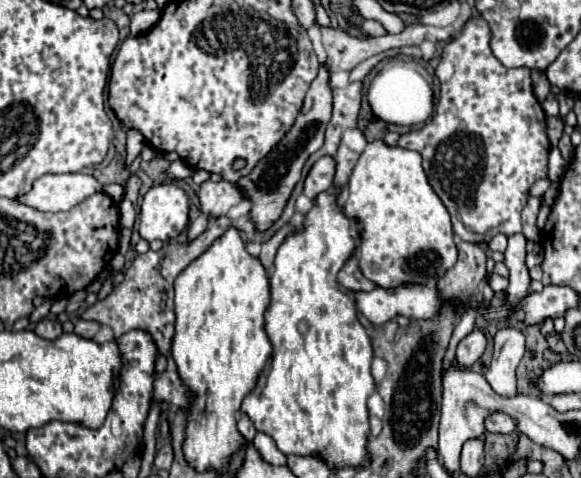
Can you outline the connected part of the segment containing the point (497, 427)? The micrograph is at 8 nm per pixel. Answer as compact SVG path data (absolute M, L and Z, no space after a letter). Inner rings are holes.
M496 412L496 414L492 414L490 418L486 418L486 430L488 430L488 432L508 434L508 432L516 432L516 430L518 430L518 422L516 422L512 416L508 416L508 414Z

